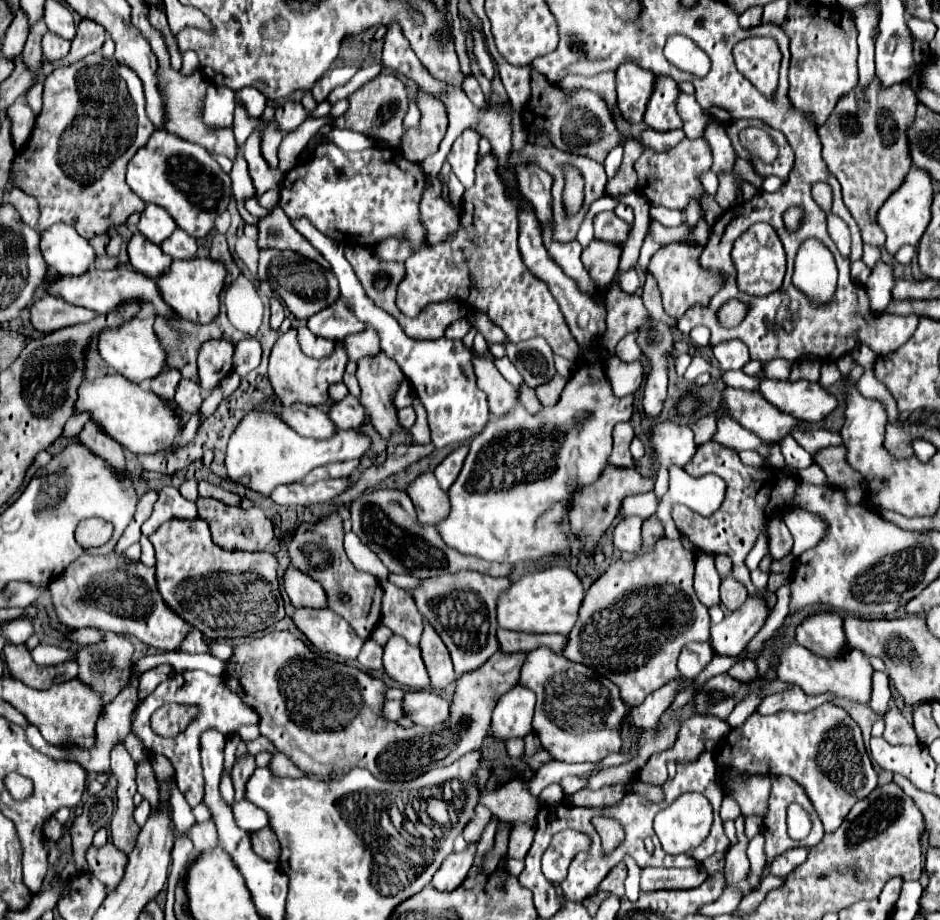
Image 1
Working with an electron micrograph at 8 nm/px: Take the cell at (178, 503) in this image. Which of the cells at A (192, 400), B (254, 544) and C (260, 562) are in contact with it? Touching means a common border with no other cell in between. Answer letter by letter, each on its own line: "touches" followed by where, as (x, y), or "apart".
A: apart
B: touches (196, 508)
C: touches (170, 519)

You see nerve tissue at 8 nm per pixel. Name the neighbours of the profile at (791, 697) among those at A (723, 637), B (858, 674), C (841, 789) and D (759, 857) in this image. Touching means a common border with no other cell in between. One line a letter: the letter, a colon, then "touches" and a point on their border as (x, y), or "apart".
A: apart
B: touches (808, 693)
C: touches (791, 710)
D: apart

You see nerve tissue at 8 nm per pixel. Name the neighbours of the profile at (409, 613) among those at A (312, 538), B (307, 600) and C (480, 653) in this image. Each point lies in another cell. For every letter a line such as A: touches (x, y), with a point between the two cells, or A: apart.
A: touches (381, 601)
B: apart
C: touches (416, 607)

